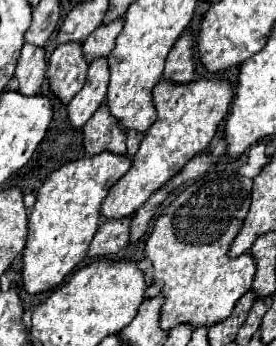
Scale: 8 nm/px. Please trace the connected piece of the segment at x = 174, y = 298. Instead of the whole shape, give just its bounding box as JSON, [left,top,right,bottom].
[143,172,255,330]

